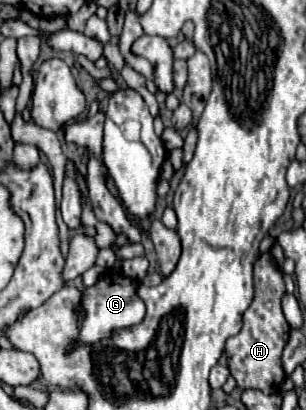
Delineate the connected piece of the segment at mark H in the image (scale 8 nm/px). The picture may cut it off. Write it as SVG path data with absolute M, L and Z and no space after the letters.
M268 253L254 263L254 299L244 313L244 325L238 335L226 341L228 367L240 389L258 389L262 393L280 393L286 373L282 369L282 351L290 337L290 327L282 315L282 295L286 293L282 273L274 267Z

